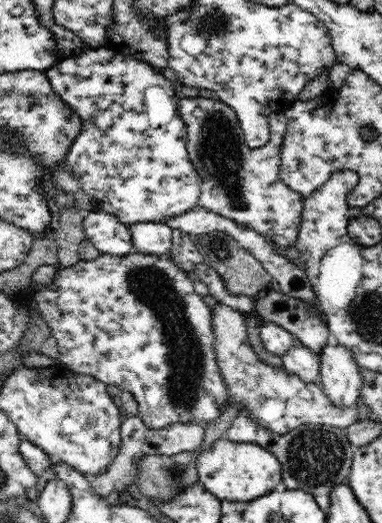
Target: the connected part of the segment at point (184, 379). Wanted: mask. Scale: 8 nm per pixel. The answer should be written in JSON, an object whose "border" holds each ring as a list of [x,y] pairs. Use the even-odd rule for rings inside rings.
{"border":[[[136,251],[120,257],[101,253],[96,259],[90,261],[80,260],[69,267],[63,267],[59,264],[56,266],[56,275],[50,283],[43,286],[42,284],[36,285],[32,283],[31,286],[27,287],[27,291],[33,295],[33,299],[37,303],[37,310],[50,328],[52,337],[58,343],[57,364],[62,365],[71,372],[86,374],[86,376],[94,377],[94,380],[106,385],[112,384],[122,391],[131,393],[135,397],[136,403],[138,403],[137,417],[150,429],[164,429],[168,425],[192,423],[206,427],[221,416],[223,413],[222,401],[226,401],[227,386],[223,382],[222,375],[219,372],[218,361],[216,361],[211,308],[204,302],[203,297],[194,290],[192,275],[184,272],[168,255],[149,256]]]}

